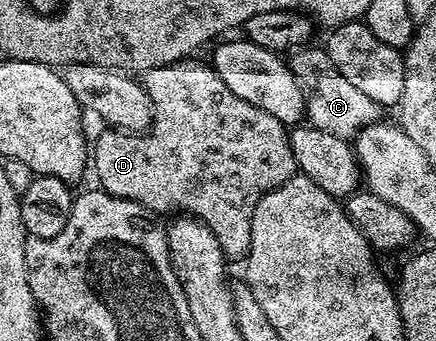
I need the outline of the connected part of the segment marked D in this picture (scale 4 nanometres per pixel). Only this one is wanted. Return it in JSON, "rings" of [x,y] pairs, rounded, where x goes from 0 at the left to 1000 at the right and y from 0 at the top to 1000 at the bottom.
{"rings":[[[447,176],[378,188],[369,199],[351,199],[326,220],[328,255],[333,270],[342,270],[342,293],[351,305],[351,328],[356,331],[346,343],[346,375],[323,393],[305,393],[261,375],[239,378],[239,393],[220,416],[216,408],[213,416],[213,510],[218,499],[220,516],[227,519],[225,543],[241,563],[271,581],[305,587],[314,598],[342,610],[358,630],[392,625],[399,630],[408,622],[413,630],[456,642],[498,689],[505,716],[511,718],[514,748],[523,760],[548,757],[548,762],[557,762],[564,760],[576,724],[576,648],[599,575],[608,575],[626,551],[654,540],[681,507],[681,490],[672,469],[667,399],[661,372],[651,370],[644,352],[635,352],[635,340],[617,340],[617,328],[599,328],[599,317],[580,317],[580,305],[553,293],[553,282],[534,282],[534,270],[525,270],[525,255],[516,246],[516,235],[507,235],[507,223],[498,223],[491,194],[472,179],[466,179],[468,185],[438,179]]]}

